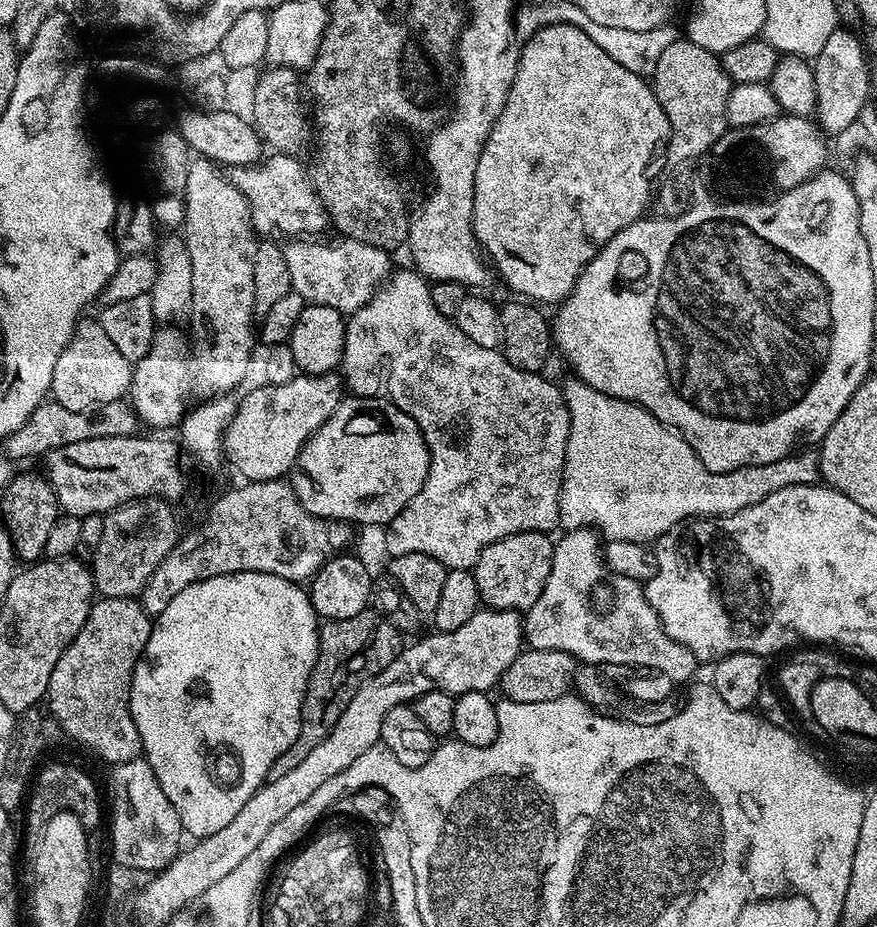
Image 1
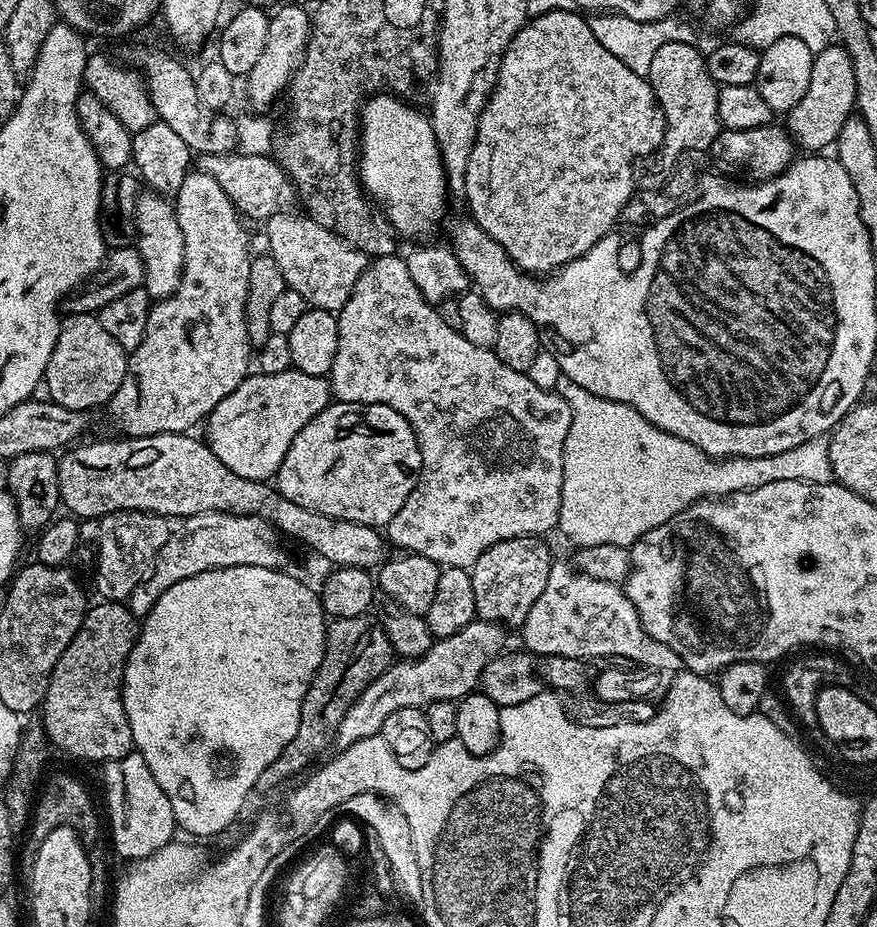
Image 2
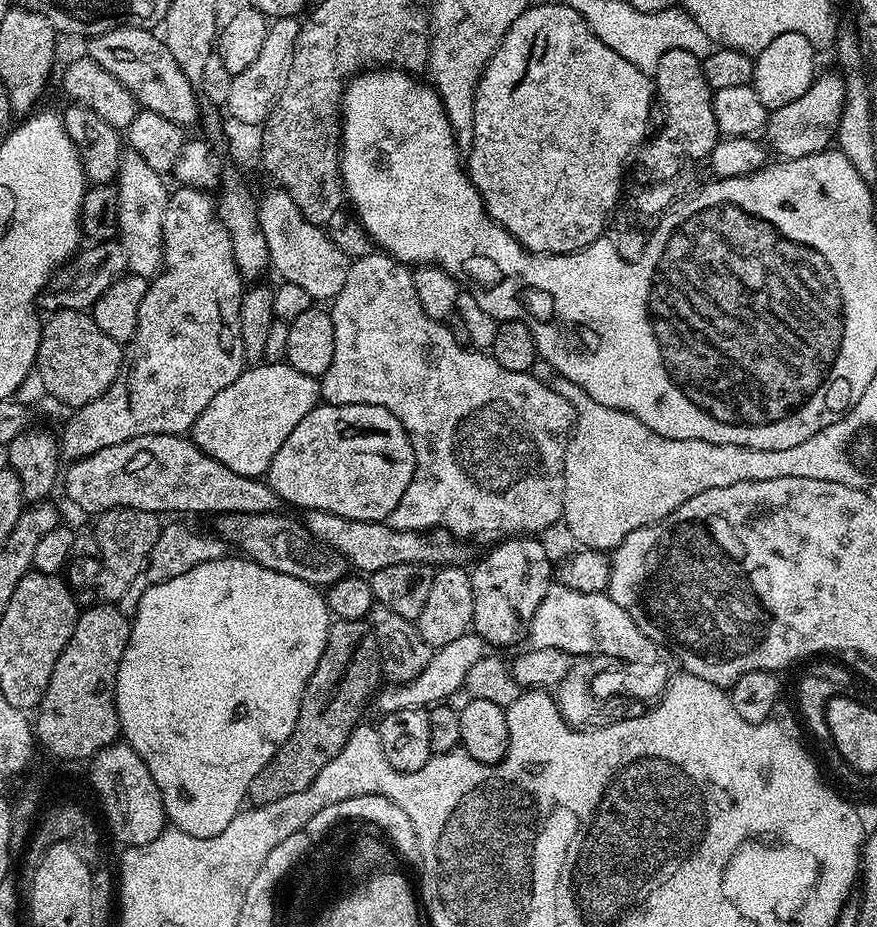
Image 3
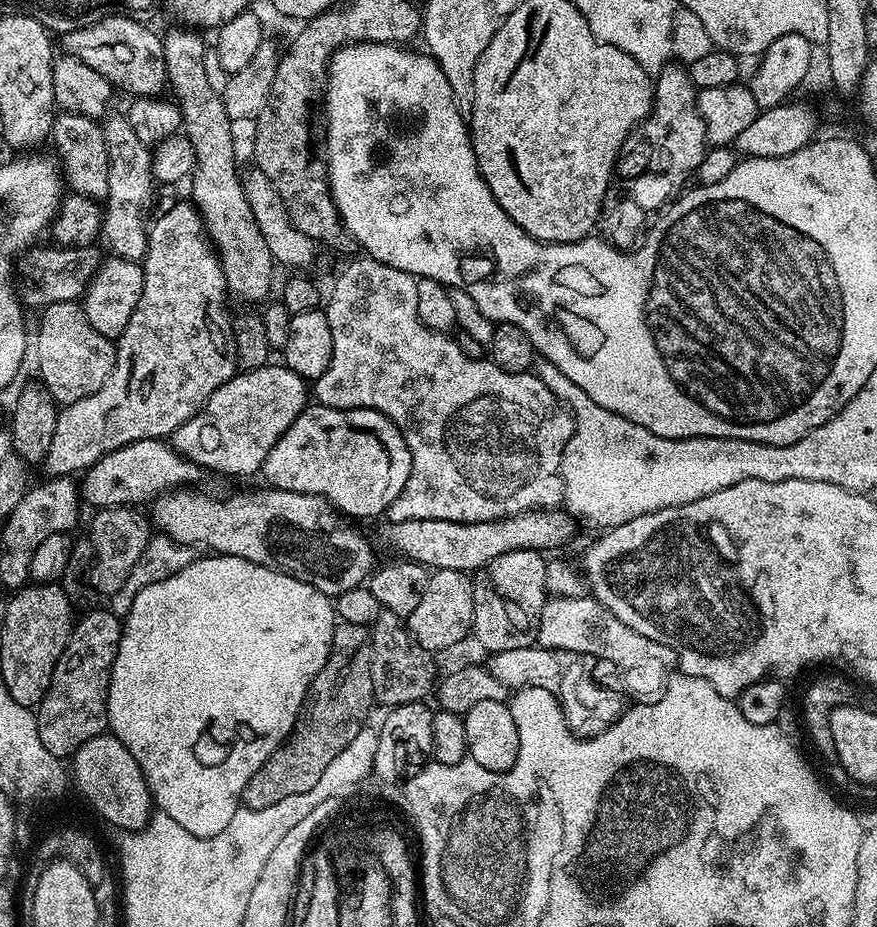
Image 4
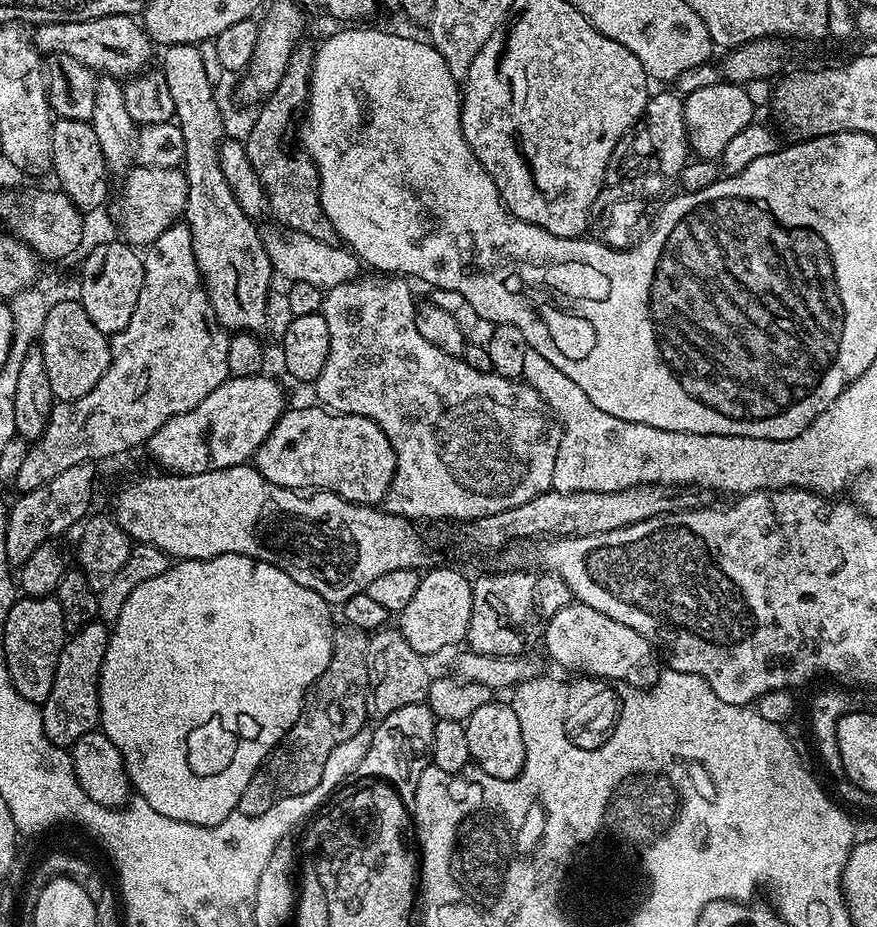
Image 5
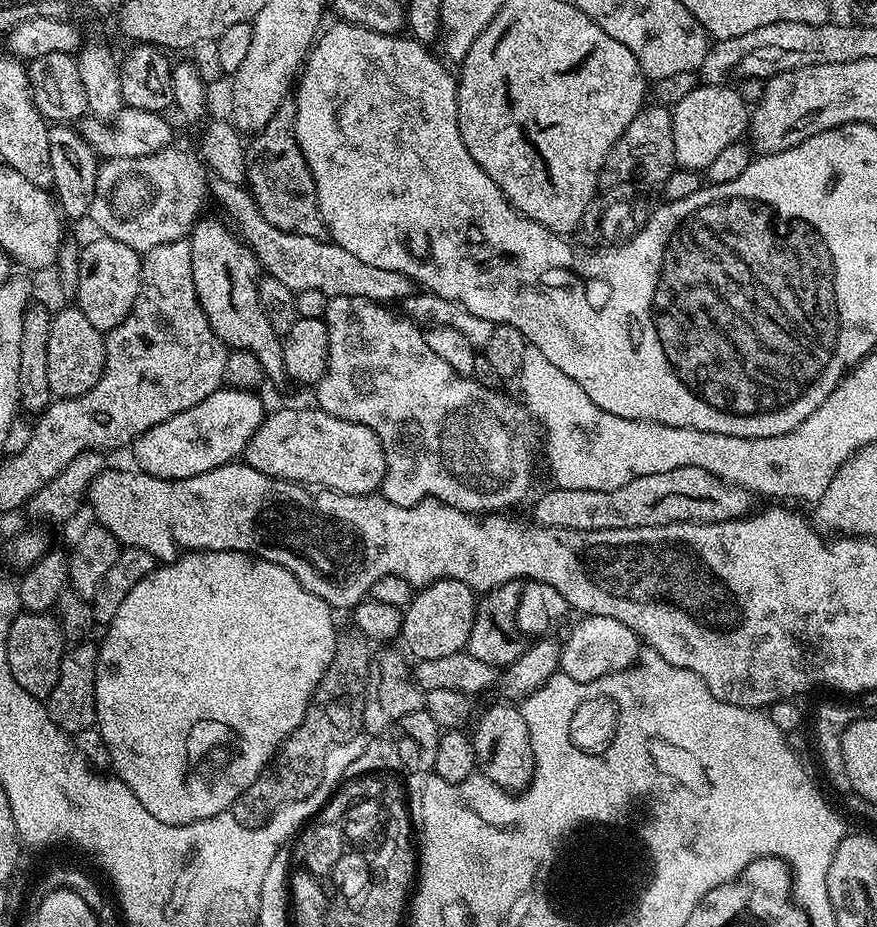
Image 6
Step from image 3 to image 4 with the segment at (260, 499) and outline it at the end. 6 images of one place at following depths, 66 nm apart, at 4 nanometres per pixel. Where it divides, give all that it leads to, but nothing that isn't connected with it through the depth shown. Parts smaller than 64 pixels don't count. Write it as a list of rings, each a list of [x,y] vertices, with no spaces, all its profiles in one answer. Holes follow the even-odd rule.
[[[143,440],[122,446],[94,462],[83,473],[78,487],[83,503],[93,504],[93,509],[119,508],[121,506],[147,505],[165,492],[196,486],[202,469],[185,456],[179,456],[171,443],[159,440]]]

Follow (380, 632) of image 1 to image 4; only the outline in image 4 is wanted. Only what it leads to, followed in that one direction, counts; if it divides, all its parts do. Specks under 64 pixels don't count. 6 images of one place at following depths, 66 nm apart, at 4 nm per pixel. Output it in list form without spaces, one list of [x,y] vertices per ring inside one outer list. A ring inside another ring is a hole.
[[[337,623],[328,661],[308,688],[304,705],[292,727],[292,733],[280,747],[273,750],[270,758],[246,782],[242,804],[246,808],[265,808],[270,802],[282,802],[290,794],[306,794],[322,779],[322,773],[350,746],[354,734],[366,726],[368,711],[374,708],[372,679],[370,678],[371,631],[363,624]]]

